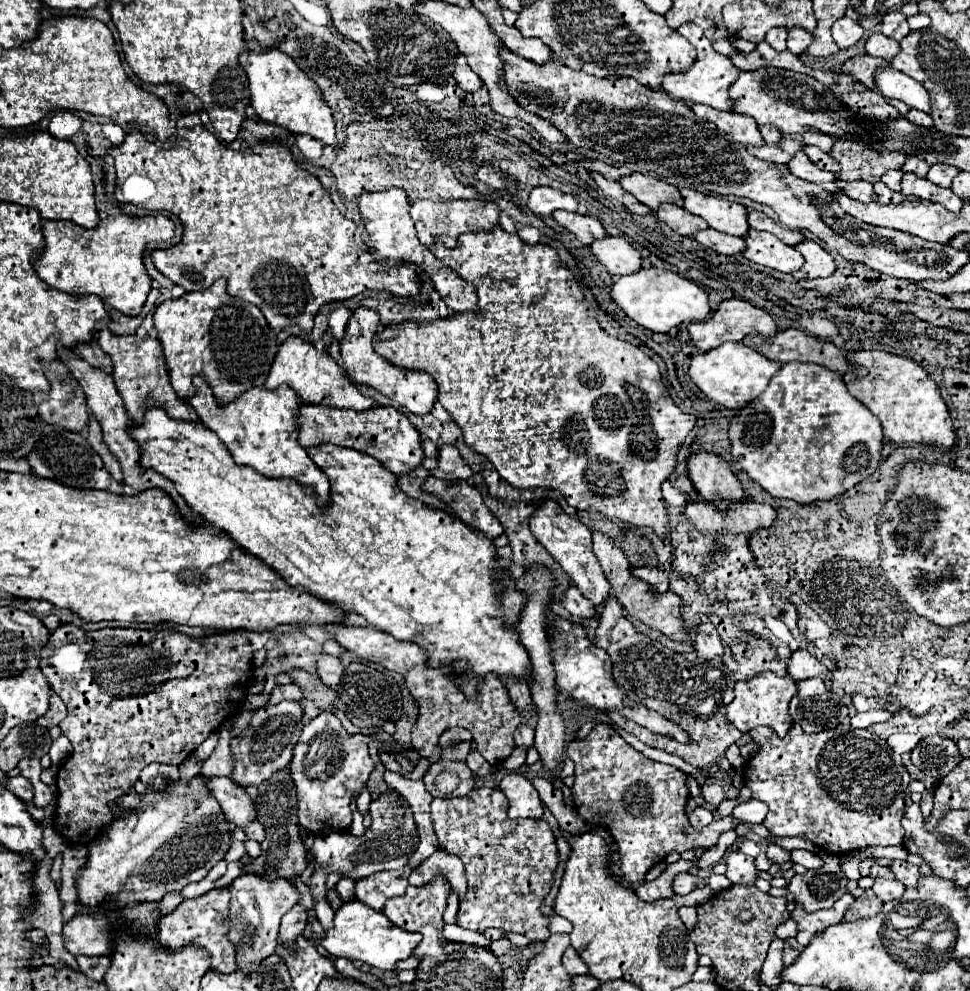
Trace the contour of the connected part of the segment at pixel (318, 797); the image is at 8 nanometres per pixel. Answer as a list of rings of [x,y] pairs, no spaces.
[[[330,712],[318,714],[304,726],[290,762],[290,778],[298,798],[298,824],[302,828],[316,836],[328,836],[342,828],[346,828],[346,832],[350,830],[350,800],[360,792],[360,786],[374,770],[368,742],[370,736],[366,734],[348,734],[340,718]]]

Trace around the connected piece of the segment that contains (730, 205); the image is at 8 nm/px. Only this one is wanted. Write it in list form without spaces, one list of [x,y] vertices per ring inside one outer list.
[[[680,188],[684,198],[684,208],[690,214],[696,214],[708,222],[710,228],[732,234],[738,238],[746,238],[748,234],[748,210],[738,202],[730,202],[718,196],[700,194],[690,188]]]

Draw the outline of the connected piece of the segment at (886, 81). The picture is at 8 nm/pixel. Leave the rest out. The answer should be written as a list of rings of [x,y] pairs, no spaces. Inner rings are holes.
[[[888,66],[888,68],[876,70],[874,82],[876,82],[876,88],[882,92],[884,98],[896,98],[910,108],[930,112],[928,92],[924,90],[924,86],[920,82],[916,82],[908,74],[898,72],[898,70]]]

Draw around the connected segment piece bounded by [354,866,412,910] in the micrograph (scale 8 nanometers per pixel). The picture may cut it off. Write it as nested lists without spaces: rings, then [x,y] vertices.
[[[404,866],[404,872],[380,872],[380,874],[356,880],[356,886],[354,886],[356,900],[368,904],[374,910],[382,910],[388,898],[396,898],[404,894],[404,890],[408,888],[410,872],[412,868]]]

